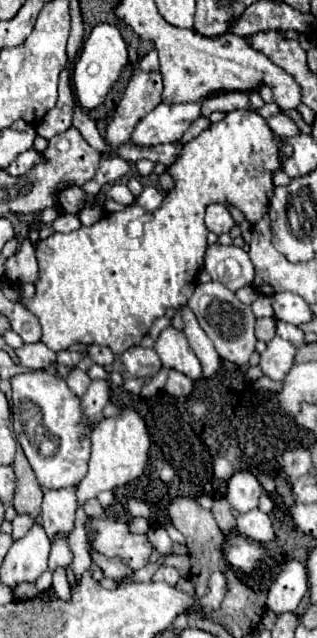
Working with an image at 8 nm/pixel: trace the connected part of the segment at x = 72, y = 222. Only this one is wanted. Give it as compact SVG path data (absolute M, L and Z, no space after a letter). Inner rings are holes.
M61 214L61 216L51 224L51 230L53 230L53 232L73 232L73 230L77 230L77 228L81 228L81 222L79 222L79 218L73 216L73 214Z

